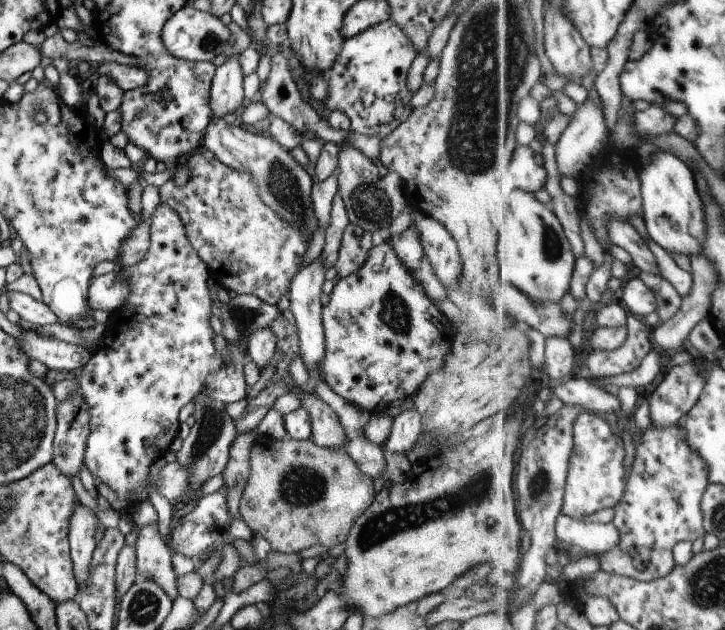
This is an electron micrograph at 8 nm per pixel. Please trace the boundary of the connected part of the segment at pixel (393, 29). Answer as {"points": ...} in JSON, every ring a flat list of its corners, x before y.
{"points":[[388,19,370,26,345,40,338,60,326,74,328,98,323,101,329,112,341,110,350,119,350,130,356,134,388,136,410,116,414,92,407,87,407,76,417,56,412,40,396,22]]}

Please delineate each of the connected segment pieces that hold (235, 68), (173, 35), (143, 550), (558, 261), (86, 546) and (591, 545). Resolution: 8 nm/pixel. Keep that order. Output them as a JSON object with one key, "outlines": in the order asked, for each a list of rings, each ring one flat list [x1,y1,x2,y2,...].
{"outlines":[[[234,54,222,66,215,69,210,90,210,110,212,120,220,120,229,112,235,112,242,104,247,104,242,89,242,68,240,54]],[[192,1,186,3,184,8,174,13,162,28,162,42,166,50,176,56,192,62,212,61,218,55,224,54,227,47,232,44,233,37,220,17,206,11,198,10]],[[148,524,140,528,135,551,137,556,138,578,150,578,158,584,168,598,175,599,179,594,176,590,176,572,172,568,172,553,162,540,158,524]],[[522,188,513,191,512,220,508,220,508,229,506,220,500,220,498,229,498,278,512,282,540,304,561,303,571,292,577,271,573,244,558,214,538,200,536,193]],[[80,500,74,504,74,514,70,518,69,528,69,552,74,564,74,576,76,576,77,588,84,588,84,584,90,578,90,560,98,526,106,528,96,513]],[[563,514,557,524,558,540,580,546,589,553,600,554,618,546,620,530,614,522,586,523]]]}

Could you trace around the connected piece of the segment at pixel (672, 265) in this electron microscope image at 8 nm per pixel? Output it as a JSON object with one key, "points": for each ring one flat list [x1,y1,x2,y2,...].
{"points":[[650,236,648,240,649,245,652,247,658,264,662,268,664,278,668,279,677,289,677,292,684,298,692,292,695,278,693,272,688,272,684,268,678,266,678,262,672,258,672,254,664,248,658,241]]}

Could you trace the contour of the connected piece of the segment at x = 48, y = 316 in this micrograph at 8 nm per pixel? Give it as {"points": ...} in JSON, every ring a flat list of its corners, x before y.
{"points":[[8,292,8,297,10,308,16,311,21,320,32,322,36,326,54,324,58,321,54,312,44,301,38,301,30,295,18,292]]}

